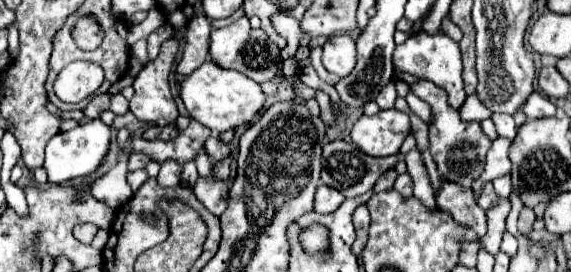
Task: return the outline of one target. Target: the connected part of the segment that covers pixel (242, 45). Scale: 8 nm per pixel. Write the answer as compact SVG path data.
M240 17L238 21L234 21L228 27L212 29L210 57L216 65L220 65L224 69L236 69L256 83L270 81L282 69L282 59L278 63L278 45L274 41L270 41L270 37L266 35L264 29L252 29L248 17Z

